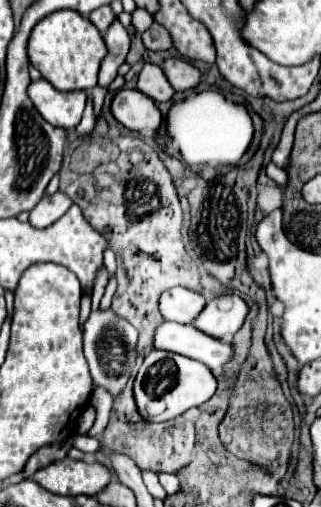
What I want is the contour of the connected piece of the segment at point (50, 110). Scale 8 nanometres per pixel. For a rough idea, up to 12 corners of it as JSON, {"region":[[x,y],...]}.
{"region":[[31,82],[29,98],[49,124],[75,128],[87,104],[85,90],[59,92]]}

